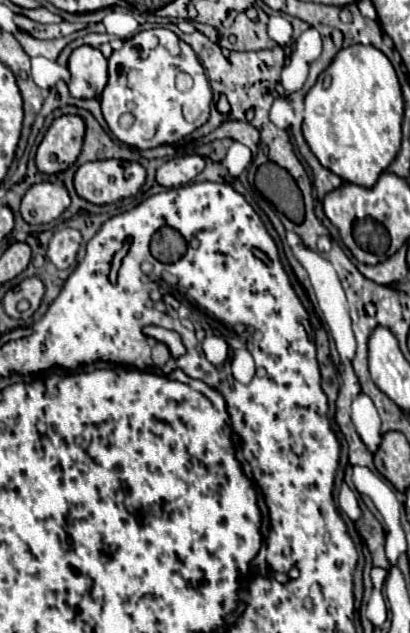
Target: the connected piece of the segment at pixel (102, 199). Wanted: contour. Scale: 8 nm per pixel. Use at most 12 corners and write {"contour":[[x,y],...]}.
{"contour":[[91,161],[77,169],[75,191],[105,205],[145,183],[139,163]]}

